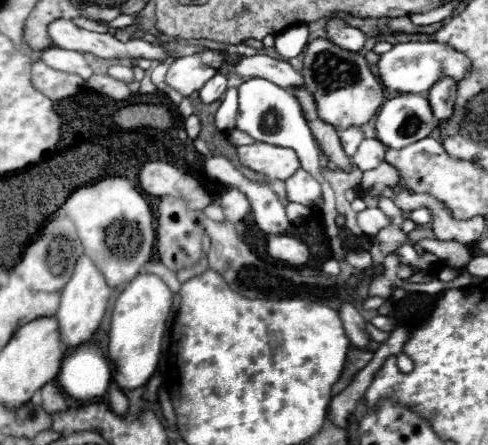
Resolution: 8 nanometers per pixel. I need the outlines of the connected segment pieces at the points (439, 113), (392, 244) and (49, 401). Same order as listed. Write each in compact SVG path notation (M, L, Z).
M443 78L443 80L439 80L439 84L433 84L429 88L427 100L429 100L431 110L435 112L437 120L449 118L453 114L455 94L457 94L457 84L451 78Z
M399 224L395 226L389 226L389 228L383 228L379 234L377 234L377 242L381 246L381 250L385 254L391 254L397 246L401 246L403 242L409 242L407 236L399 230Z
M55 380L47 382L47 384L41 388L41 398L43 398L43 408L45 408L45 412L49 412L49 414L67 410L67 398L65 398L63 390L57 386Z

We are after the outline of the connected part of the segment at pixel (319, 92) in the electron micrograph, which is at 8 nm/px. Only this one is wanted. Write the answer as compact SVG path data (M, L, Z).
M317 38L307 44L303 52L303 78L309 86L307 90L313 92L319 118L333 124L337 130L363 126L383 104L383 86L367 60L359 52L343 50L327 38Z

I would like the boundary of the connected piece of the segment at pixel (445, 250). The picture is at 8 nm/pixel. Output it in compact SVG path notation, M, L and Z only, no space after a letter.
M421 240L419 244L423 246L425 252L437 254L437 258L445 258L445 264L451 268L457 268L457 270L461 270L461 266L465 266L471 258L471 248L461 242L455 242L455 240L449 240L449 242Z

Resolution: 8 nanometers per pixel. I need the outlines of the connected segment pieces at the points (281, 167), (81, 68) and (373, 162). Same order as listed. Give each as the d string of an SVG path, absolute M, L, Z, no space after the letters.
M253 144L253 146L241 146L239 158L243 166L249 166L251 170L263 174L267 180L273 178L289 178L299 170L299 158L291 148L281 148L273 144Z
M51 46L51 48L45 48L43 54L41 54L41 60L55 68L55 70L63 70L63 72L75 72L75 74L81 74L83 78L89 78L89 64L85 60L85 54L83 52L73 52L73 50L63 50L63 48L57 48L57 46Z
M365 138L355 156L353 156L353 164L359 168L359 170L371 170L371 168L377 168L383 158L385 158L385 146L377 140L377 138Z

